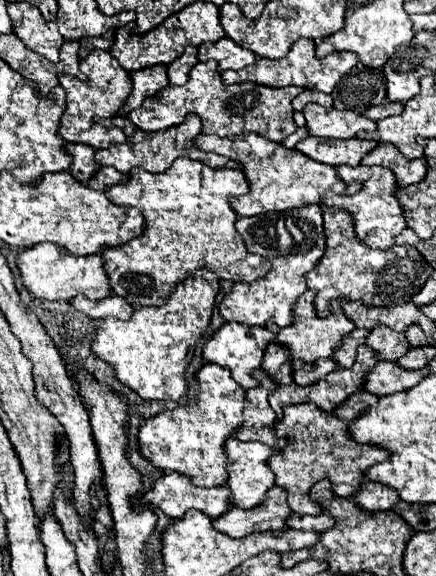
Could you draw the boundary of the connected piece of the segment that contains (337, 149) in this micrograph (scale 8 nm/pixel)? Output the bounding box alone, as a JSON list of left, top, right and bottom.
[296,136,378,166]

